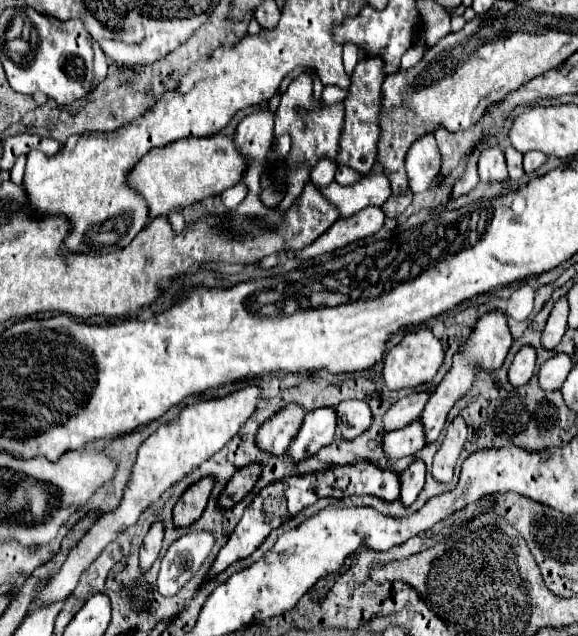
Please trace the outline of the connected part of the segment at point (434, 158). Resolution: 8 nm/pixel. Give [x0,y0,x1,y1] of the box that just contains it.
[406,134,440,196]

